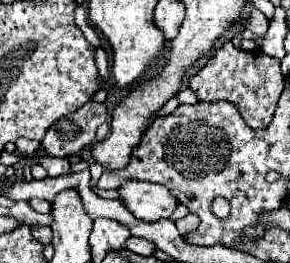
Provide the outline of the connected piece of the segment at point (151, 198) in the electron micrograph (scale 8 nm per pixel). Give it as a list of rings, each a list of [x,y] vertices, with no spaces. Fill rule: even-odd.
[[[127,180],[119,188],[119,194],[123,196],[123,204],[139,220],[145,220],[145,222],[157,222],[157,220],[169,218],[179,206],[179,200],[161,184]]]

